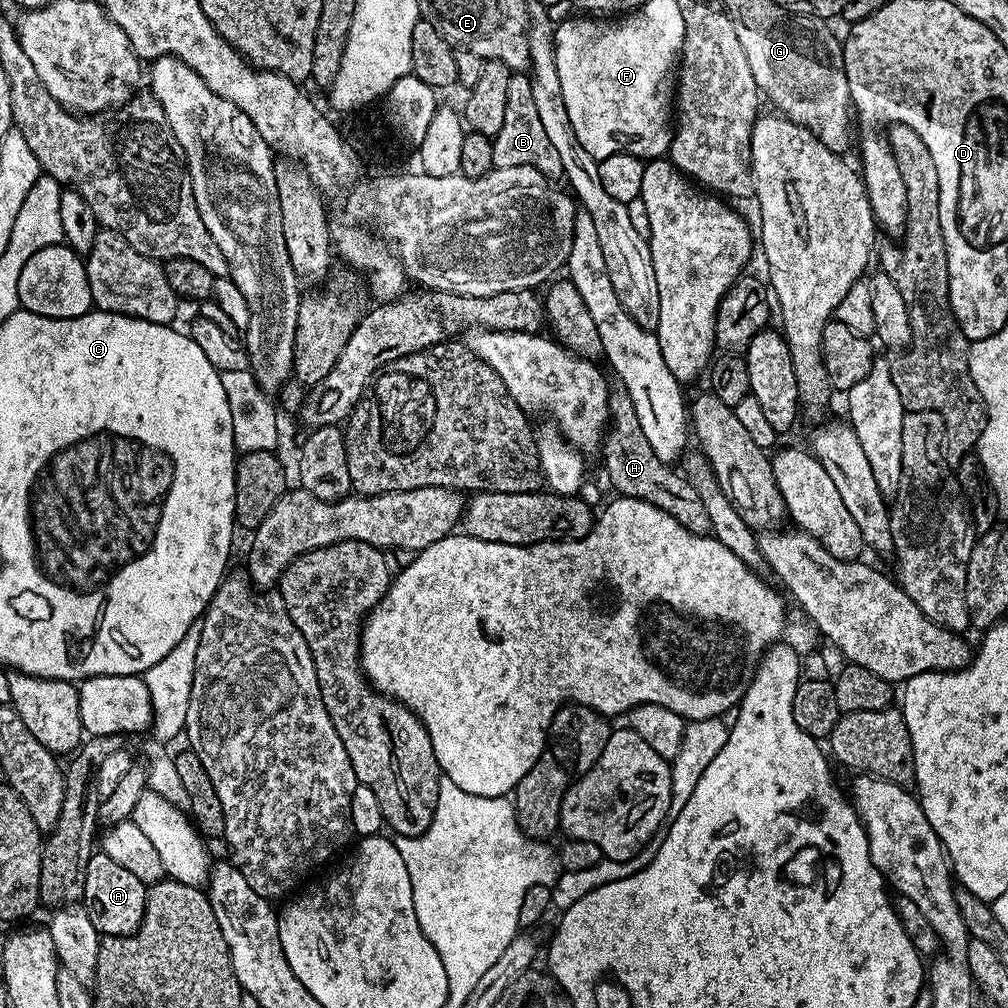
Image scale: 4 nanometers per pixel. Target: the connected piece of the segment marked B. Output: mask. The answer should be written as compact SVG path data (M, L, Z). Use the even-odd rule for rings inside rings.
M513 74L510 87L506 89L506 116L502 118L502 128L492 141L492 167L530 166L538 170L549 181L556 182L563 177L561 159L546 138L545 128L538 118L537 107L534 106L533 93L529 77L524 74Z

